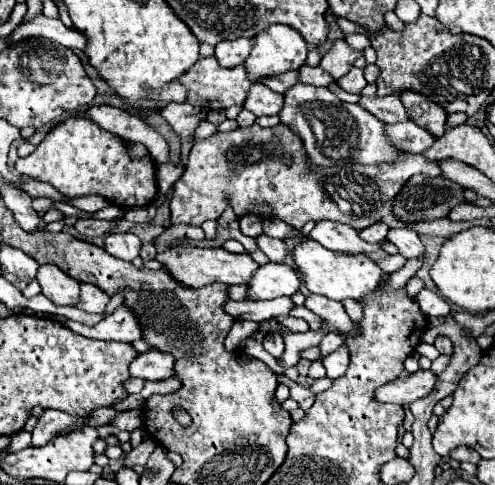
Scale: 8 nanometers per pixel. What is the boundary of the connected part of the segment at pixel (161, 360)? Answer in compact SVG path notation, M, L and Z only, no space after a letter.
M161 351L141 353L129 367L131 377L141 377L145 381L163 381L173 375L173 357Z

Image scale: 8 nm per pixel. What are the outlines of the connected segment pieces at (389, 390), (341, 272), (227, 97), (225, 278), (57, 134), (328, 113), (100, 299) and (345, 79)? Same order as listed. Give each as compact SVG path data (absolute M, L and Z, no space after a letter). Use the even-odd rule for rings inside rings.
M417 371L413 375L401 375L395 381L379 387L375 391L375 401L407 407L413 401L429 395L433 391L435 381L437 377L431 371Z
M309 237L295 245L295 249L291 251L291 257L293 257L295 269L299 271L309 293L325 295L333 301L343 301L343 299L357 299L359 301L359 299L363 299L381 283L381 275L383 275L383 271L367 255L349 255L349 253L329 251Z
M201 57L185 75L181 75L181 83L189 89L187 103L201 109L229 109L233 105L243 105L247 99L247 91L251 87L251 81L247 79L243 65L223 69L219 67L215 57Z
M171 247L163 253L157 253L155 257L163 269L167 269L169 273L173 273L175 281L179 281L181 285L185 287L191 287L191 289L199 289L199 287L205 287L209 283L225 283L225 285L239 285L239 283L247 283L255 269L259 267L251 257L249 253L243 253L243 255L235 255L235 253L229 253L225 251L223 247L219 249L197 249L197 247Z
M69 117L63 125L57 125L31 155L17 159L15 169L25 177L53 185L65 197L101 195L123 209L145 207L157 197L155 167L151 159L131 161L121 137L101 129L89 119Z
M297 83L285 93L285 107L281 109L281 122L288 125L305 143L309 161L313 167L331 167L339 163L395 163L405 155L397 147L387 143L383 133L385 123L371 117L361 105L343 103L327 87L313 87ZM317 119L325 125L325 143L317 141L311 121Z
M83 283L81 285L81 299L79 299L77 307L87 311L87 313L103 313L109 299L111 297L107 293L103 293L103 291L99 291L99 287Z
M353 67L347 75L343 75L343 77L337 81L337 85L339 85L343 91L347 91L347 93L359 93L359 91L367 85L367 81L365 81L365 77L363 77L363 69Z

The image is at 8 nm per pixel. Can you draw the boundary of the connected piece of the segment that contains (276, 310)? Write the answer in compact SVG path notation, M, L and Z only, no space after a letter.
M279 297L271 301L231 301L227 299L223 303L223 311L227 311L231 317L247 319L247 321L267 321L269 317L277 315L289 315L293 309L293 301L289 297Z

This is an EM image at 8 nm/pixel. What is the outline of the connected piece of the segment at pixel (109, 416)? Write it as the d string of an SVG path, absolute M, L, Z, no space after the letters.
M101 407L98 409L93 409L89 413L88 425L91 427L101 427L101 425L109 425L115 417L117 417L119 411L111 407Z

